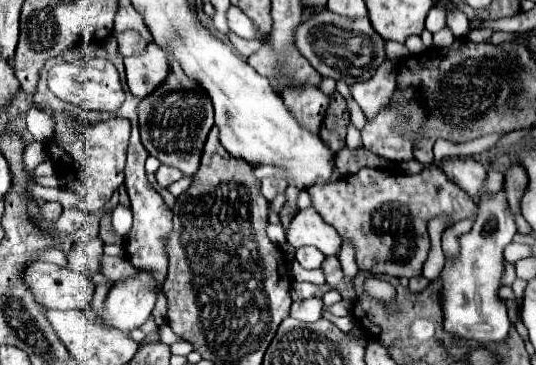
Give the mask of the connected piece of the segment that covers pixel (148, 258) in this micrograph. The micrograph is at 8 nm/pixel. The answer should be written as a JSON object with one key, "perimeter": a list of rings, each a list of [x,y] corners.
{"perimeter":[[[114,57],[111,60],[119,72],[120,80],[126,94],[124,105],[114,115],[122,115],[122,117],[126,117],[126,119],[132,121],[132,137],[128,141],[128,163],[126,163],[126,169],[124,169],[124,175],[126,175],[124,185],[126,185],[126,191],[128,191],[128,197],[130,197],[130,203],[132,203],[130,209],[134,213],[134,225],[132,225],[130,235],[126,237],[128,261],[134,267],[138,267],[138,269],[150,269],[150,271],[154,271],[156,277],[162,279],[166,275],[166,269],[168,269],[168,257],[166,257],[166,251],[164,251],[164,239],[168,237],[168,233],[172,229],[172,211],[170,211],[170,207],[166,207],[166,203],[162,201],[162,197],[156,193],[156,189],[146,179],[144,161],[148,157],[148,151],[140,143],[140,135],[138,135],[138,99],[128,91],[122,58]]]}

